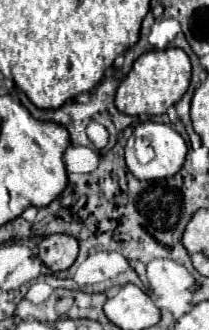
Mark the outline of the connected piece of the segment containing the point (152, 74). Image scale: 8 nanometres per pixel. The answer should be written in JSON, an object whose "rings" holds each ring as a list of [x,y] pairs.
{"rings":[[[183,49],[149,51],[141,55],[129,75],[117,89],[117,109],[125,115],[163,115],[171,105],[175,105],[187,91],[191,81],[191,63]]]}

